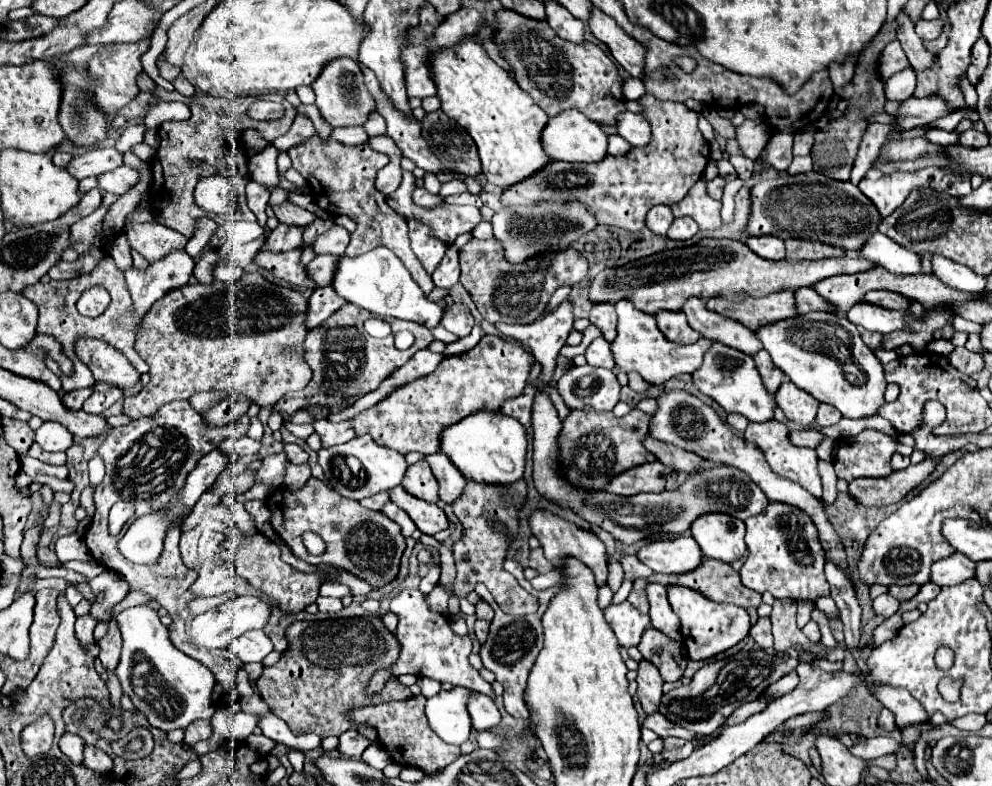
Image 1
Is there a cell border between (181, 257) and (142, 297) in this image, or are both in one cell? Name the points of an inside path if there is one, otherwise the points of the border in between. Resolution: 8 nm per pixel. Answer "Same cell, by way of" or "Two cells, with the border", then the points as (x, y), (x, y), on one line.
Same cell, by way of (162, 277)

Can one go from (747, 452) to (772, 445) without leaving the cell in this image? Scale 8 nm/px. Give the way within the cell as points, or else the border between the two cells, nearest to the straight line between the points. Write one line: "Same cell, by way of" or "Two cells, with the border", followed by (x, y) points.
Two cells, with the border (741, 434), (745, 441), (754, 443), (761, 450), (773, 473), (785, 477), (785, 479), (789, 479), (793, 483), (798, 483), (811, 495), (819, 499)

